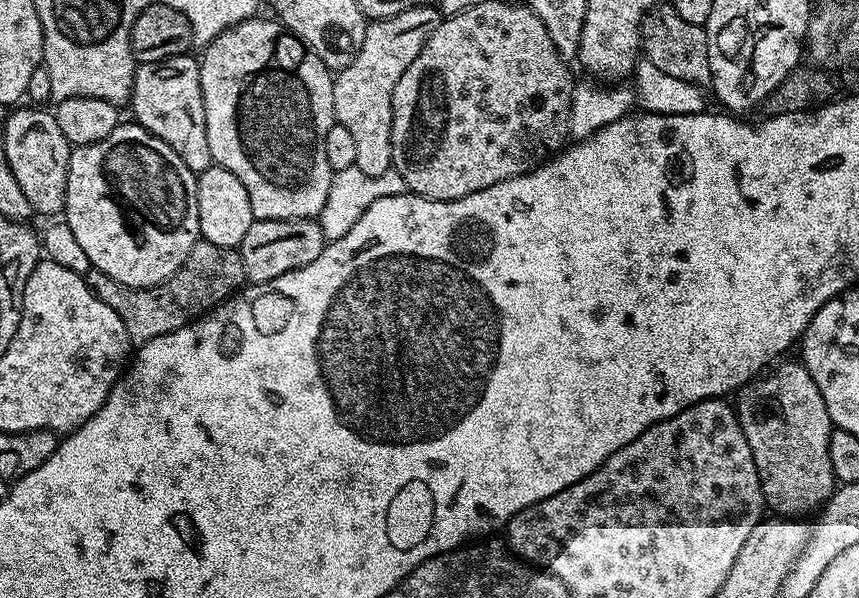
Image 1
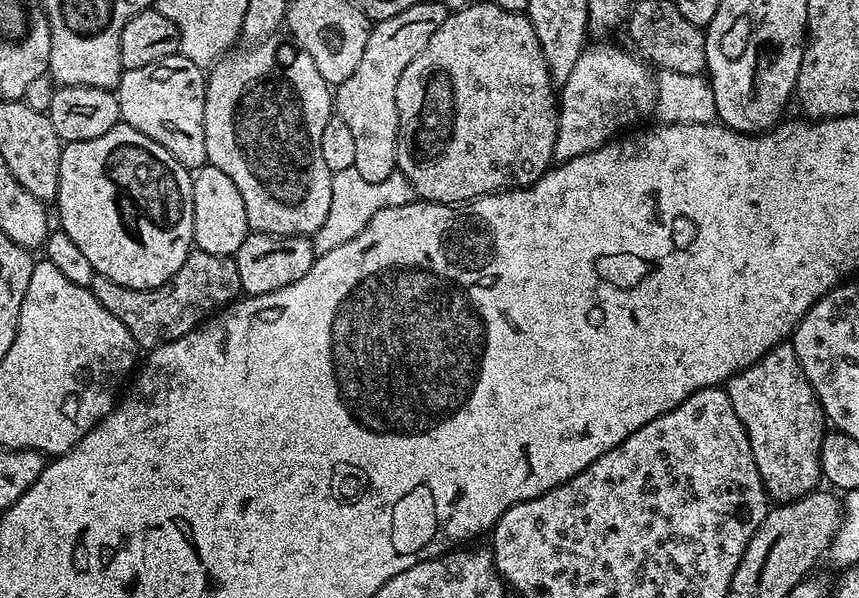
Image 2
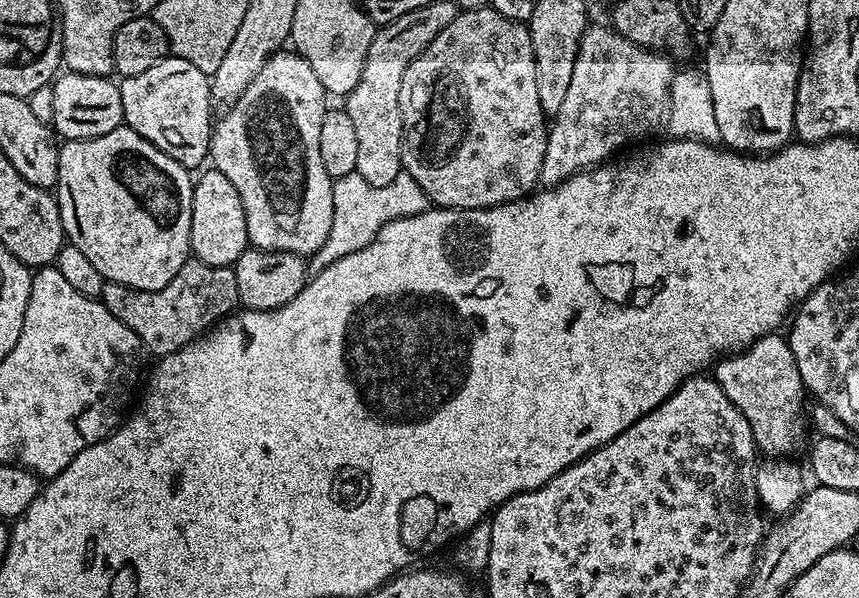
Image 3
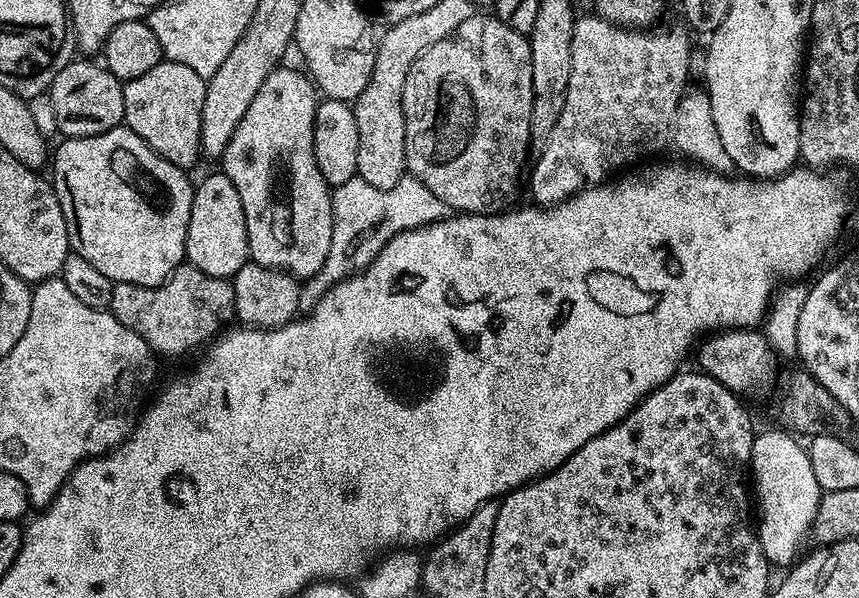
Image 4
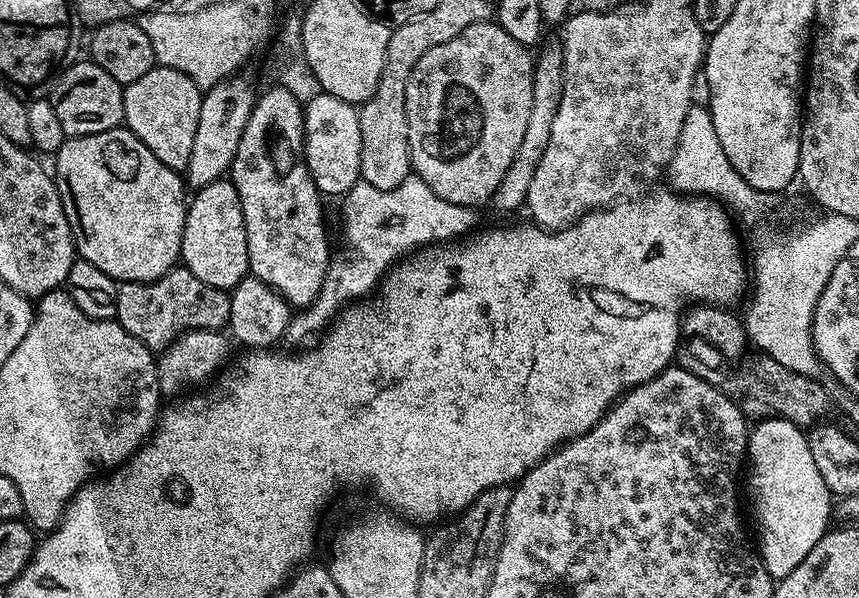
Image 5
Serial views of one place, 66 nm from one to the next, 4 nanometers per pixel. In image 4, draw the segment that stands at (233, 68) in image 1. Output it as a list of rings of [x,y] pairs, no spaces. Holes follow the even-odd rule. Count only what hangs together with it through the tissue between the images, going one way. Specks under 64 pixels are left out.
[[[281,66],[262,82],[226,146],[222,171],[242,198],[249,257],[290,276],[310,278],[330,254],[332,194],[314,158],[318,92],[300,72]]]

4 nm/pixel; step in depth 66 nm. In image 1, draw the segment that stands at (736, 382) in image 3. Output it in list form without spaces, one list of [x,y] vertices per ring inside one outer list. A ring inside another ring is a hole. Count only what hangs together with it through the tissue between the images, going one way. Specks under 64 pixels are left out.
[[[787,360],[739,389],[734,407],[742,434],[750,442],[750,454],[754,454],[765,505],[781,517],[804,518],[817,507],[816,512],[838,484],[830,466],[830,434],[834,425],[814,378],[810,378],[803,363]]]

